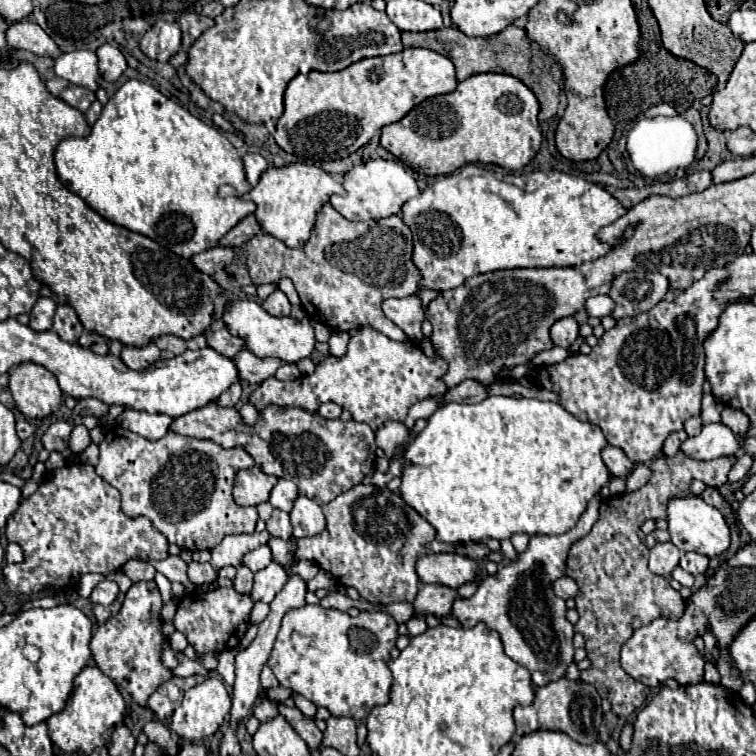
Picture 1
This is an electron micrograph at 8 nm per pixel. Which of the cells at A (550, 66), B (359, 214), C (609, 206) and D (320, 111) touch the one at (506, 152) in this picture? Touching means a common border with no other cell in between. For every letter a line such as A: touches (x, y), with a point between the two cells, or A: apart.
A: touches (511, 76)
B: touches (403, 163)
C: touches (476, 163)
D: touches (418, 104)

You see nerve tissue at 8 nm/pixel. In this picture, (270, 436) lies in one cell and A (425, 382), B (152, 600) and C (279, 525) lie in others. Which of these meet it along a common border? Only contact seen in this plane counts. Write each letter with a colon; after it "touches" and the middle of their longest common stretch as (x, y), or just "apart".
A: touches (289, 405)
B: apart
C: apart

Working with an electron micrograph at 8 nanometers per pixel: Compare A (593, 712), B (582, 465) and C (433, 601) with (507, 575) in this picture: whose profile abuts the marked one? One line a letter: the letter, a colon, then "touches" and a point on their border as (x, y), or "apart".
A: touches (549, 682)
B: touches (572, 524)
C: touches (451, 605)

